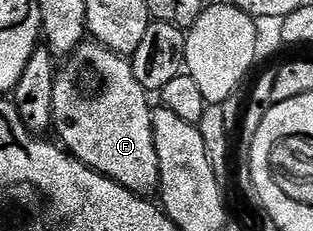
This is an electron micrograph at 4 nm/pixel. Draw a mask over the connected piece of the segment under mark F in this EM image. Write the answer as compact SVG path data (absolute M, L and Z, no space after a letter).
M92 39L86 40L69 54L55 79L52 128L57 129L56 140L87 167L110 177L135 195L152 198L160 190L161 172L153 134L154 106L149 105L149 97L139 79L135 79L132 64L122 54L111 51L105 45L98 45Z

